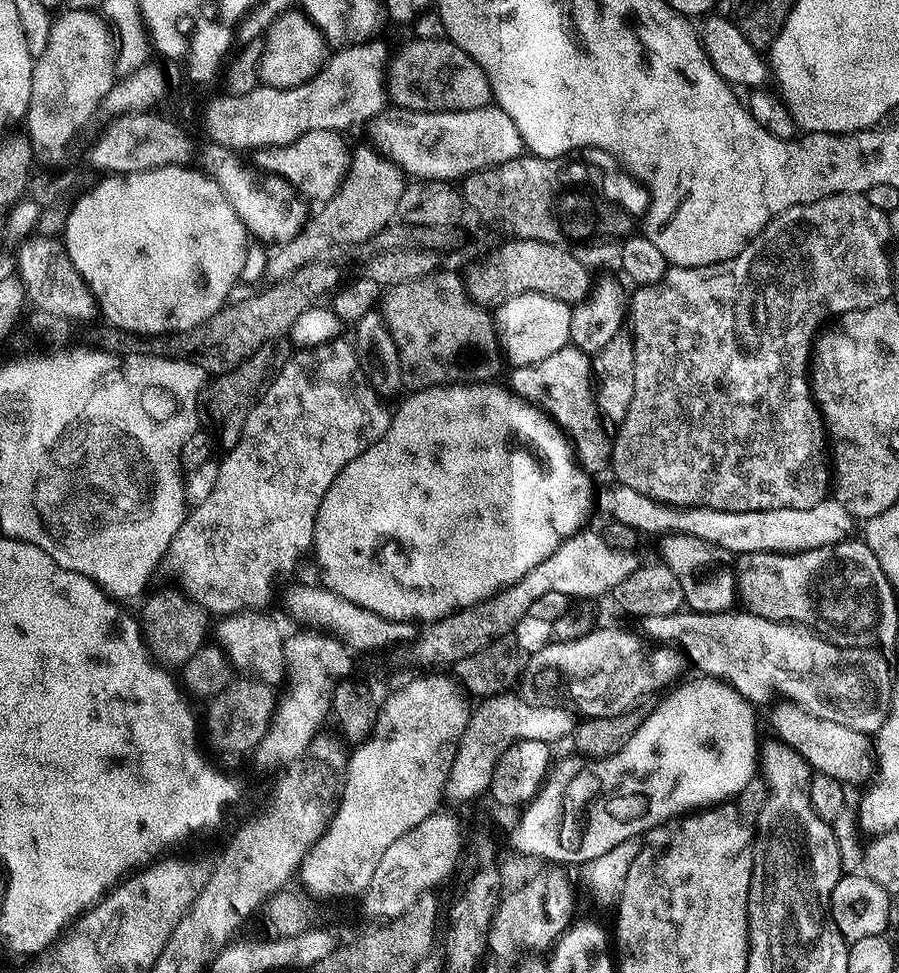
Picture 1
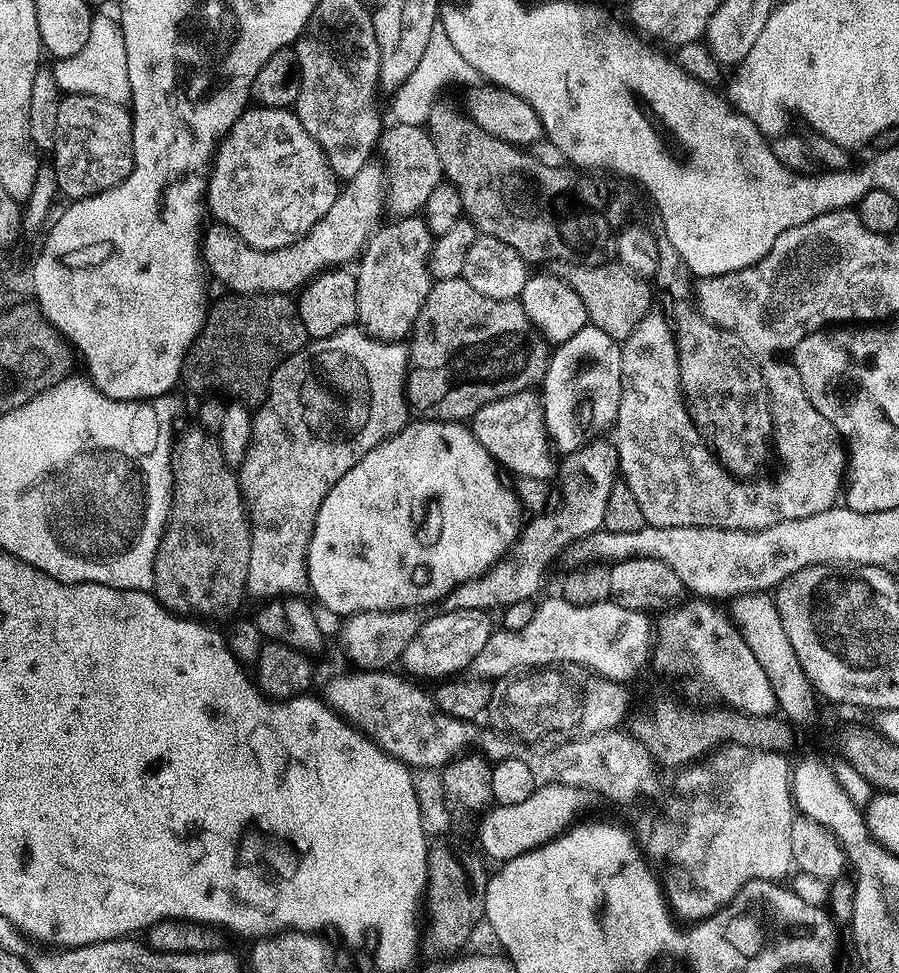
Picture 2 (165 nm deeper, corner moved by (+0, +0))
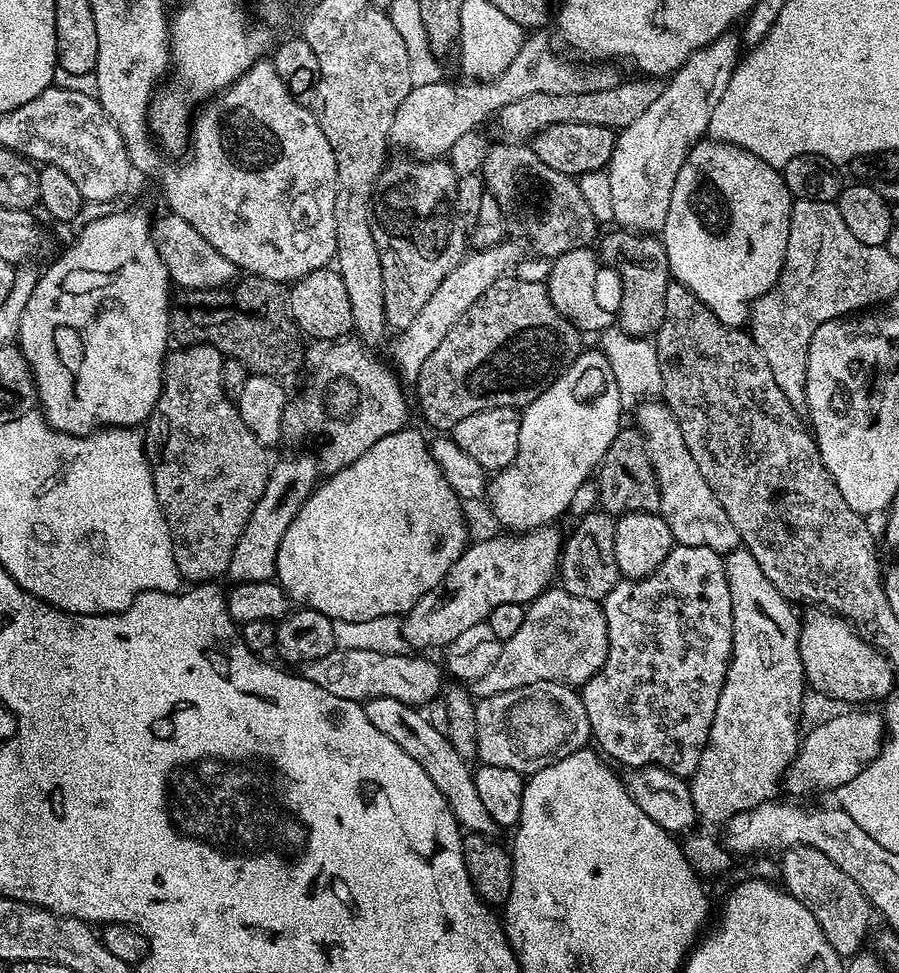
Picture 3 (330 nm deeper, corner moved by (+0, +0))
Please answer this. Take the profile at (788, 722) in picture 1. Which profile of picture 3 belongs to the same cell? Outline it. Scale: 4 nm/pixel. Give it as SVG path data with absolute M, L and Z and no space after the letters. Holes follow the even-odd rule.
M676 544L670 550L670 554L666 554L662 566L658 566L658 570L651 572L644 580L622 578L614 586L614 590L610 590L610 594L606 594L602 607L608 631L606 662L579 689L582 702L586 706L586 718L590 718L590 730L595 747L609 761L617 760L618 763L625 764L628 770L656 765L669 771L670 774L690 778L694 774L694 770L698 770L698 758L708 741L714 710L718 710L718 698L722 694L728 663L732 661L732 607L730 606L730 586L726 582L724 556L706 546Z

